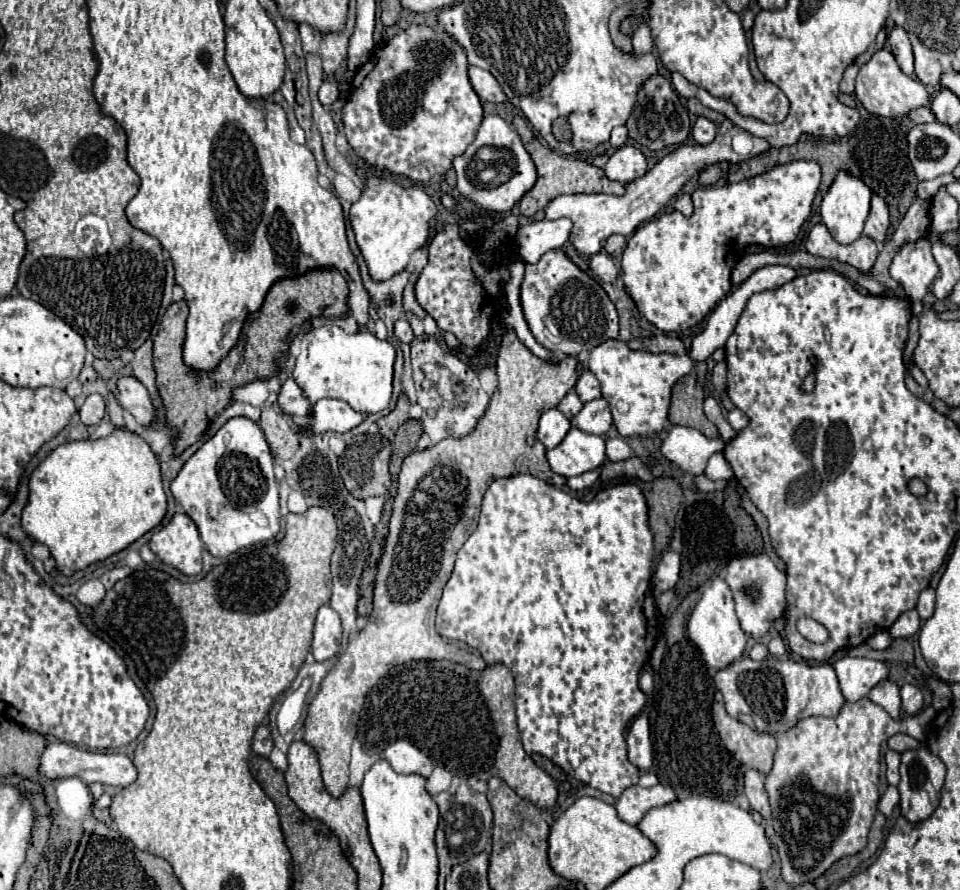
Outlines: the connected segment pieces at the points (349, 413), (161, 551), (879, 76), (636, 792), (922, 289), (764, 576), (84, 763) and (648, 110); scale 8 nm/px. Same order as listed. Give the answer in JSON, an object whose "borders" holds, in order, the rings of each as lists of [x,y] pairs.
{"borders":[[[[323,398],[313,404],[311,416],[307,420],[307,426],[301,426],[301,432],[313,432],[313,434],[323,434],[323,432],[349,432],[357,424],[361,424],[365,416],[355,412],[347,402],[343,400],[333,400],[333,398]]],[[[177,512],[167,526],[155,530],[149,540],[149,548],[165,564],[177,568],[183,574],[201,572],[203,540],[195,522],[187,514]]],[[[885,48],[875,52],[873,58],[861,66],[855,84],[855,96],[871,114],[885,118],[907,118],[911,110],[929,106],[929,92],[925,90],[925,86],[913,76],[905,76],[895,56]]],[[[657,784],[653,788],[631,786],[625,788],[623,794],[617,798],[617,816],[627,824],[637,824],[643,814],[655,806],[663,806],[675,800],[675,792],[671,786]]],[[[921,238],[917,242],[905,244],[893,258],[889,266],[891,276],[903,286],[911,300],[923,300],[929,292],[931,282],[939,274],[939,266],[931,254],[931,242]]],[[[749,554],[749,556],[735,556],[725,570],[723,580],[731,588],[737,618],[741,622],[741,628],[751,638],[763,638],[775,618],[783,616],[785,612],[785,584],[787,576],[781,572],[769,556],[765,554]]],[[[53,742],[47,744],[43,756],[41,756],[41,766],[39,772],[47,778],[67,778],[67,776],[77,776],[87,784],[93,782],[101,782],[105,786],[127,786],[137,778],[137,768],[133,764],[133,760],[125,754],[103,754],[103,752],[89,752],[89,750],[81,750],[73,744],[67,742]]],[[[663,74],[649,76],[639,86],[635,108],[633,108],[631,116],[627,118],[625,126],[629,130],[631,140],[635,140],[641,146],[647,146],[651,150],[661,150],[661,148],[671,146],[671,144],[683,144],[685,138],[691,132],[691,122],[689,122],[687,108],[683,106],[679,94],[673,90],[671,82]]]]}

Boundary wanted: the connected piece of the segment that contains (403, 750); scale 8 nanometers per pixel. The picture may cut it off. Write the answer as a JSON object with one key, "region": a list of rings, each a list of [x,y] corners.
{"region":[[[407,740],[393,742],[385,750],[383,756],[391,762],[393,770],[399,774],[419,774],[419,776],[427,778],[433,772],[433,762]]]}

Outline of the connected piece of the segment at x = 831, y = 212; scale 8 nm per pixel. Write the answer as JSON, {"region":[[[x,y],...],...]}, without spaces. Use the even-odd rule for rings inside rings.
{"region":[[[839,170],[831,188],[823,196],[821,202],[821,218],[823,224],[829,228],[831,236],[841,244],[851,244],[863,234],[863,224],[869,216],[869,202],[871,202],[871,190],[859,180],[859,176],[851,176],[847,170]]]}

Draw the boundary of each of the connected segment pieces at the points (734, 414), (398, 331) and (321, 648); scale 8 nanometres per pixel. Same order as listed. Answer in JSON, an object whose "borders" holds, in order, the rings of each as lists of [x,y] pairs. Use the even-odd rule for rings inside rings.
{"borders":[[[[735,408],[735,410],[731,410],[729,412],[729,424],[733,426],[733,430],[737,430],[737,432],[741,432],[747,424],[749,424],[749,418],[739,410],[739,408]]],[[[397,320],[397,322],[393,324],[393,334],[395,334],[401,342],[405,342],[405,344],[409,344],[409,342],[413,340],[413,330],[411,330],[411,326],[407,324],[407,320]]],[[[325,604],[317,612],[311,650],[315,660],[329,660],[339,652],[339,648],[341,648],[341,620],[339,614]]]]}

